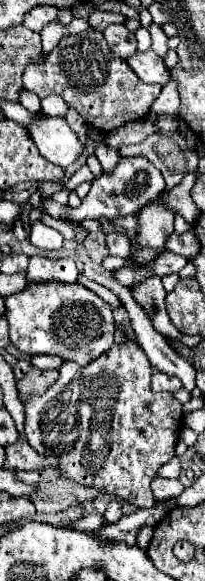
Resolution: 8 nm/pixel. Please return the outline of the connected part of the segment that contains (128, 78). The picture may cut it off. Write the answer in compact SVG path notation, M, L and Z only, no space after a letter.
M93 30L63 36L61 42L45 56L43 64L29 64L29 68L25 68L23 86L39 98L51 94L63 96L65 102L75 108L91 128L103 134L127 122L145 118L153 100L161 94L161 86L141 82L125 60L109 52L109 44L103 34Z

